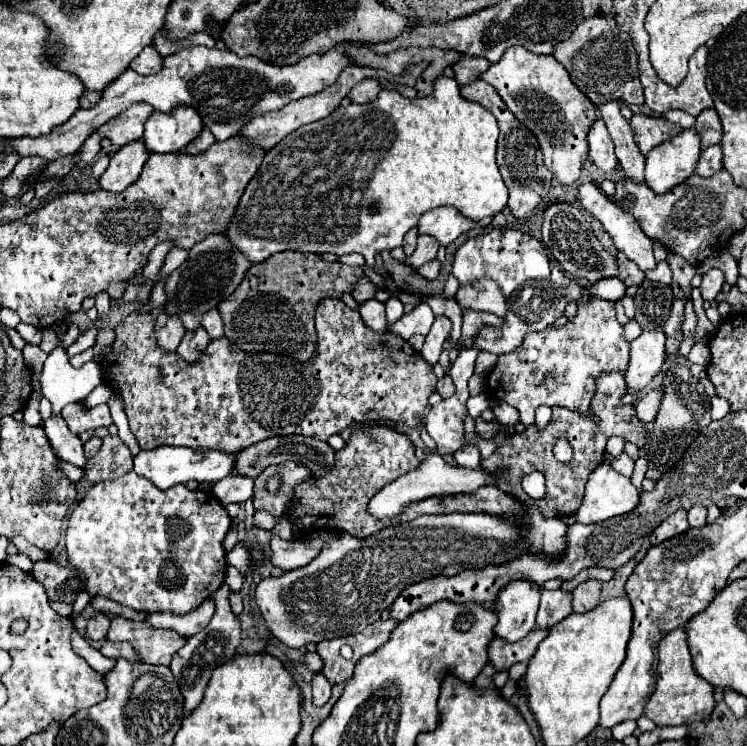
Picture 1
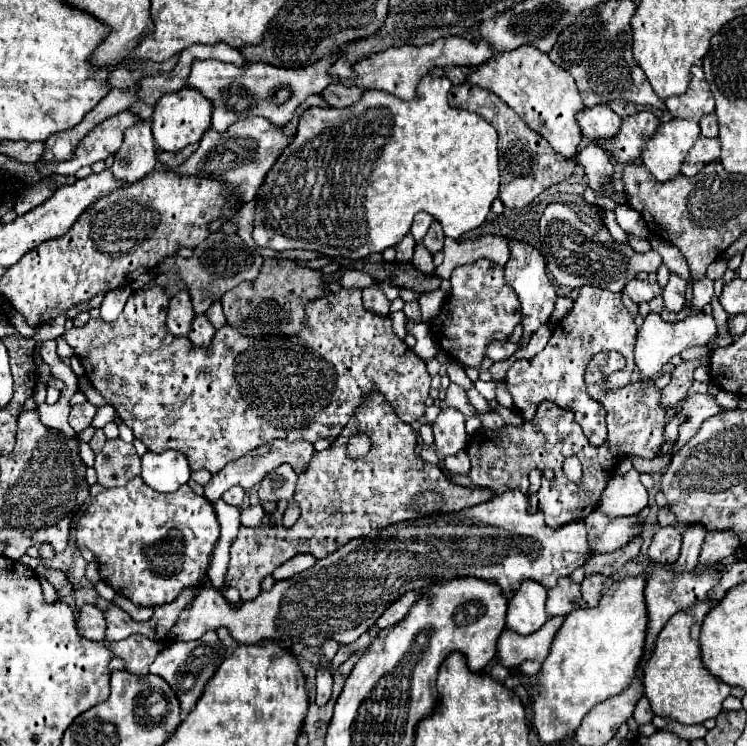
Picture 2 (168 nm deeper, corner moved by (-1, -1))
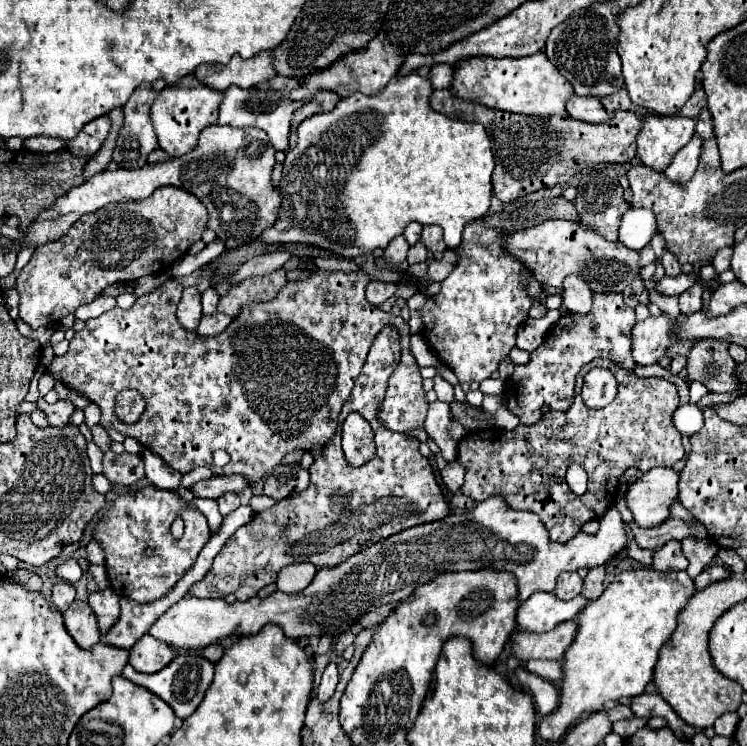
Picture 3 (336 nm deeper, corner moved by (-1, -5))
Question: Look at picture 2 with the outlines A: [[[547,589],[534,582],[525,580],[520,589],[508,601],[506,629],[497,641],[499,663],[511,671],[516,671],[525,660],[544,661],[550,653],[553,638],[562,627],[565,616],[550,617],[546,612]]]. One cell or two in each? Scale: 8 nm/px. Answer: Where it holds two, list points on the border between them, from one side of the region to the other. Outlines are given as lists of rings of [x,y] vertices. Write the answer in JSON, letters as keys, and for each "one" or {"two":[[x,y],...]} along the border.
{"A":{"two":[[551,617],[531,633],[523,634],[512,629],[506,629]]}}

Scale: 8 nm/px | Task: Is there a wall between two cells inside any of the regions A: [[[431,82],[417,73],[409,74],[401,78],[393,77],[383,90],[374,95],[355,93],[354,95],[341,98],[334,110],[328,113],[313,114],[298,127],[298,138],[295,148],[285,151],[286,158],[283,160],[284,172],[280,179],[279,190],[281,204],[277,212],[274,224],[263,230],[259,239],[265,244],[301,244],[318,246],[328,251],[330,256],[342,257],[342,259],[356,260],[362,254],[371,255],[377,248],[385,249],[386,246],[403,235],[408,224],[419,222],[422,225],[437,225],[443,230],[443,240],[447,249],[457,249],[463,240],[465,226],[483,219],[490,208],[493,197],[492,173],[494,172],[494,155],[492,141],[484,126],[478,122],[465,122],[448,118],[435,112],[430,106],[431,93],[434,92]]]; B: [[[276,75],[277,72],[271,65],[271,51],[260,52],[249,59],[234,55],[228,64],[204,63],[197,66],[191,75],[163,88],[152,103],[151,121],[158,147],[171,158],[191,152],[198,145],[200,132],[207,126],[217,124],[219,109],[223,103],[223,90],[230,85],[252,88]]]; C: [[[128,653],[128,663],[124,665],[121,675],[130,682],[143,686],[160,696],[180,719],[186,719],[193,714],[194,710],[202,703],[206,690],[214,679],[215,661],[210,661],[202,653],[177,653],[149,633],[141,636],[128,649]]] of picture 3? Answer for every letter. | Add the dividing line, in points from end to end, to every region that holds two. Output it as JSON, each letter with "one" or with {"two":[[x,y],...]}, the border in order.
{"A":"one","B":{"two":[[191,74],[193,78],[206,86],[222,91]]},"C":{"two":[[177,653],[166,665],[151,673],[137,671],[128,663]]}}

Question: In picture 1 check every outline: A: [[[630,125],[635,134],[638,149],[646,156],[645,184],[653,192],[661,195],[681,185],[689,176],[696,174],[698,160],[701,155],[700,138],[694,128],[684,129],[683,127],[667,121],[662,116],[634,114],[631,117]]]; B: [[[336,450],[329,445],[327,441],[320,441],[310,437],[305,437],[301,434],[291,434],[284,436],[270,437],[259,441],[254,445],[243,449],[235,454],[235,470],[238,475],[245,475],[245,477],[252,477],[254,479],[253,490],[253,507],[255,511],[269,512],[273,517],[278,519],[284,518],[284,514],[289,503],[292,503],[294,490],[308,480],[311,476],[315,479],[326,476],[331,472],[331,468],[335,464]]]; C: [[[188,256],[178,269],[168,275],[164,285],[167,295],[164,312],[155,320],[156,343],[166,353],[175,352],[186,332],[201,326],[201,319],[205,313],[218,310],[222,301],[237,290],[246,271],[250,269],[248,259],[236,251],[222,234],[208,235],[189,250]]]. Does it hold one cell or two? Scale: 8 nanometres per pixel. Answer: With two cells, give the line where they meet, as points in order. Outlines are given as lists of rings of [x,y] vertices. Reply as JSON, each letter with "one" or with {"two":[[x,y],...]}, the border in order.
{"A":{"two":[[683,130],[657,144],[646,156]]},"B":{"two":[[312,475],[302,463],[294,460],[285,460],[268,465],[254,479]]},"C":{"two":[[163,312],[168,315],[175,315],[186,331]]}}

